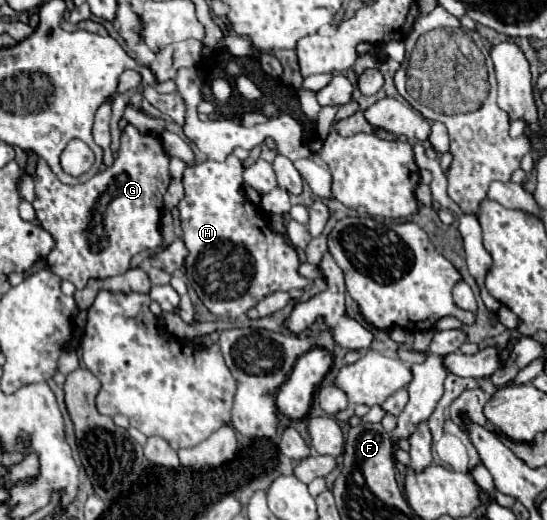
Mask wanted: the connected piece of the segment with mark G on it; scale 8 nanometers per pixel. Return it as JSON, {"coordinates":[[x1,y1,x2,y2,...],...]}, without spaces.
{"coordinates":[[128,125,120,139,120,149,112,167,94,175,82,185,64,185,50,171,46,161,38,161,36,167,36,219,38,223,54,237,56,245,48,255,48,267,60,277,68,279,82,289,90,277,110,277,128,271,130,261,136,253,146,249,156,249,162,243,160,235,160,209,162,197,170,185,168,155,162,149,162,143,156,135,140,135,132,125]]}

